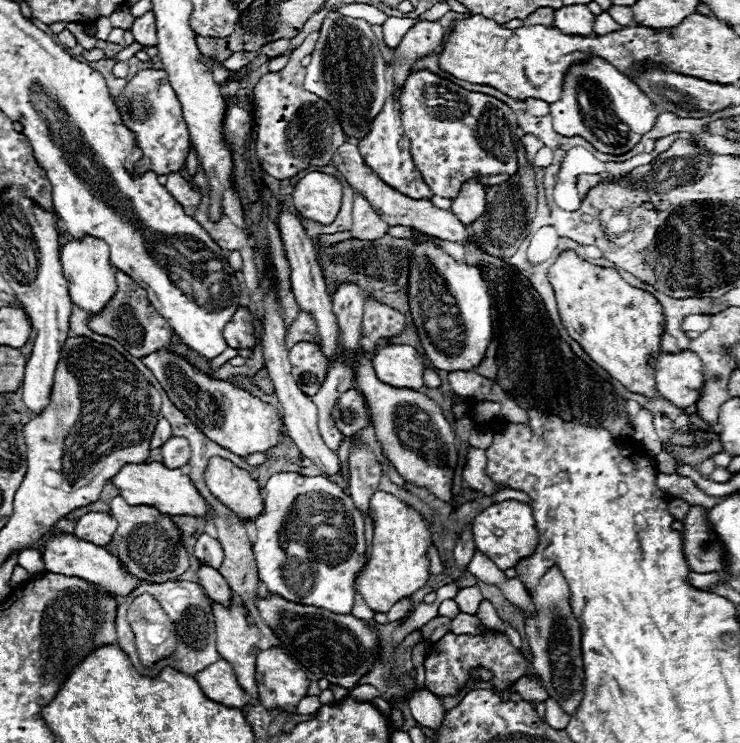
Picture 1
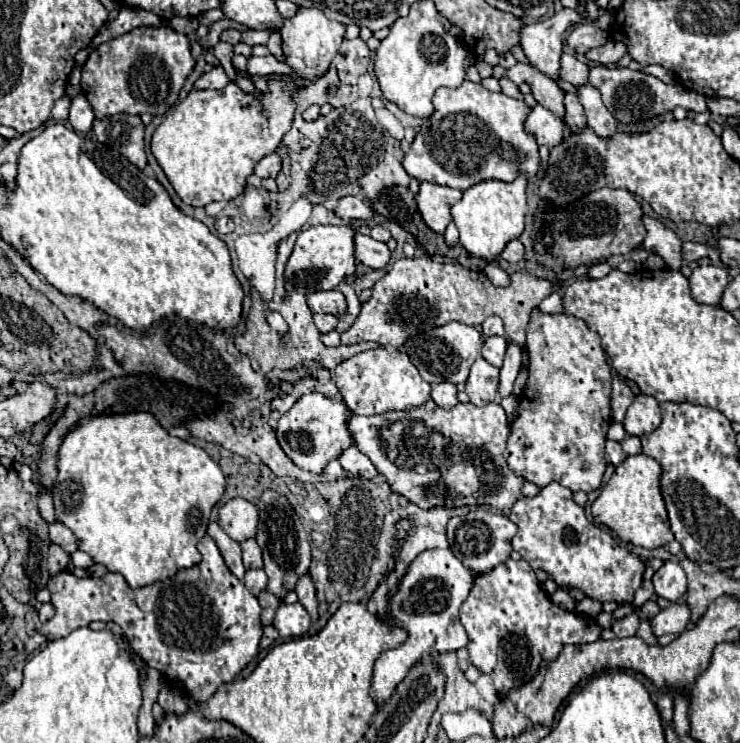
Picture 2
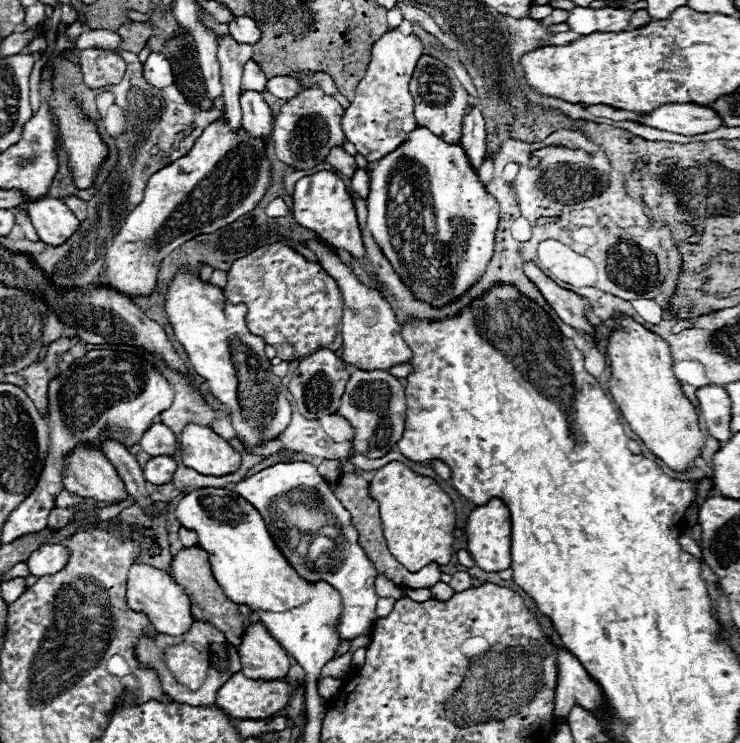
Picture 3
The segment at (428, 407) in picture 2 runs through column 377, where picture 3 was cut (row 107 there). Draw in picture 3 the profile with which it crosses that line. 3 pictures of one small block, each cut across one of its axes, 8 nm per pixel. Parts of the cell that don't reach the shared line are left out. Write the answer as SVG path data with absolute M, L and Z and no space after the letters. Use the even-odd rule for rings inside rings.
M422 54L410 80L410 94L414 98L414 116L418 126L430 128L430 132L434 132L446 142L460 142L462 116L466 114L472 98L444 62L430 54Z

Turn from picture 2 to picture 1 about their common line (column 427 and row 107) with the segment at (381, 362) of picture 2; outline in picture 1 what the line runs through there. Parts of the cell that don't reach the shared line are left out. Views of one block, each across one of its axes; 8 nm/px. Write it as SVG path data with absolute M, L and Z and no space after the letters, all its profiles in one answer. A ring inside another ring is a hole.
M398 94L388 96L388 100L382 106L382 112L372 120L370 132L358 142L358 150L362 152L362 158L366 164L392 188L396 188L400 194L414 198L414 200L426 200L432 196L430 186L422 180L420 170L412 162L410 154L410 140L404 136L402 130L402 112L398 104Z

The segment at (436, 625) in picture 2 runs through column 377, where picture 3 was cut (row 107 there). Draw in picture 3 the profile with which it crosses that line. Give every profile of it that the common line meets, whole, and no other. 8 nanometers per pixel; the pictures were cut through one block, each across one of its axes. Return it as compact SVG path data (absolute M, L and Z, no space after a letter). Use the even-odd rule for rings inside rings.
M666 104L644 116L642 122L646 126L682 136L706 134L724 126L724 120L712 108L704 108L698 104Z

